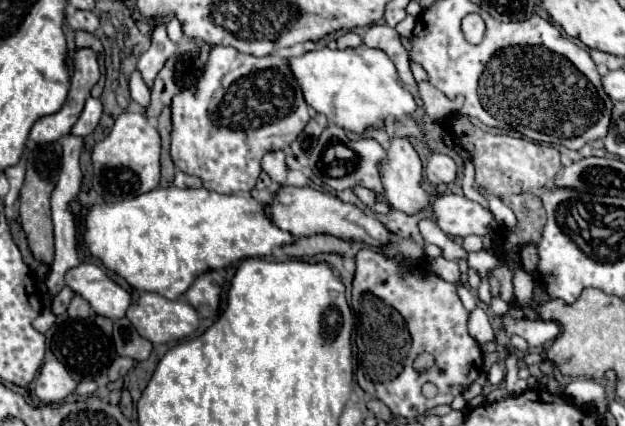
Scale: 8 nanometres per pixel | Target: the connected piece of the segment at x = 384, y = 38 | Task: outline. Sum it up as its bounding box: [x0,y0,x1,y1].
[363,23,423,111]

